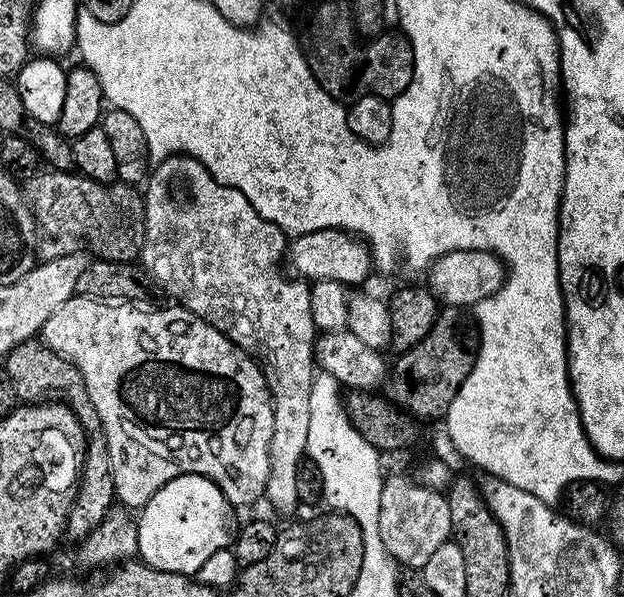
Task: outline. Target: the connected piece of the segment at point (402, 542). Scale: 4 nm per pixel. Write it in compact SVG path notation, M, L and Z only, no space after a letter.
M393 474L382 481L379 496L379 536L383 539L383 548L387 548L389 556L397 563L405 568L419 568L427 564L427 559L435 552L435 548L439 548L439 544L450 541L453 533L451 508L448 497L442 491L427 488L410 475L409 478L405 474Z

